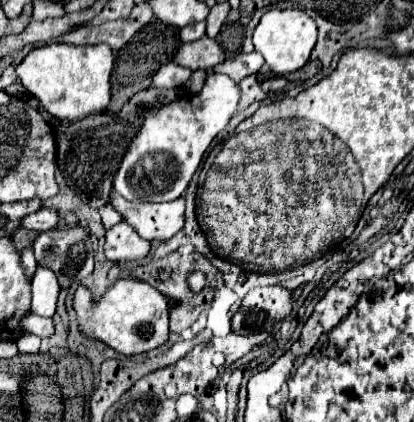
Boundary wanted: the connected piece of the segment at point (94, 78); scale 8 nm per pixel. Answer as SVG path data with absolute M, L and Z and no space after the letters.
M49 44L31 50L17 66L19 82L41 102L41 106L59 120L81 120L89 114L103 112L111 102L113 52L109 44L71 46Z

